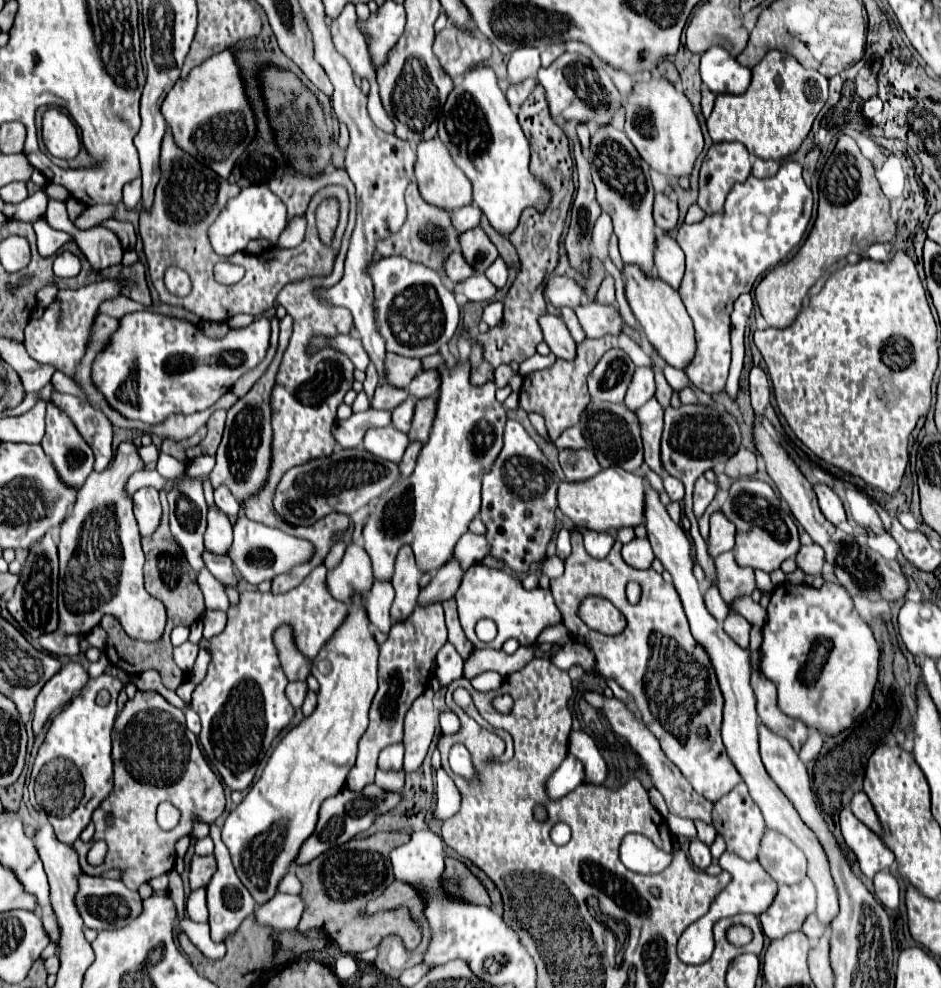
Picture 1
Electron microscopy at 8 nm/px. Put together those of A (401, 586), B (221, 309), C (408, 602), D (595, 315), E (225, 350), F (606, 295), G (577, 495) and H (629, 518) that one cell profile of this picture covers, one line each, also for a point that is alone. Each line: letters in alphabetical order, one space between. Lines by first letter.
A C
B
D
E
F
G H

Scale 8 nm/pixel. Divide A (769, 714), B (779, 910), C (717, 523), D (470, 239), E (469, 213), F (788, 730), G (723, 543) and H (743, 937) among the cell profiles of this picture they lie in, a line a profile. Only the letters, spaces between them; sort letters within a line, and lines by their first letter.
A F
B
C G
D
E
H

